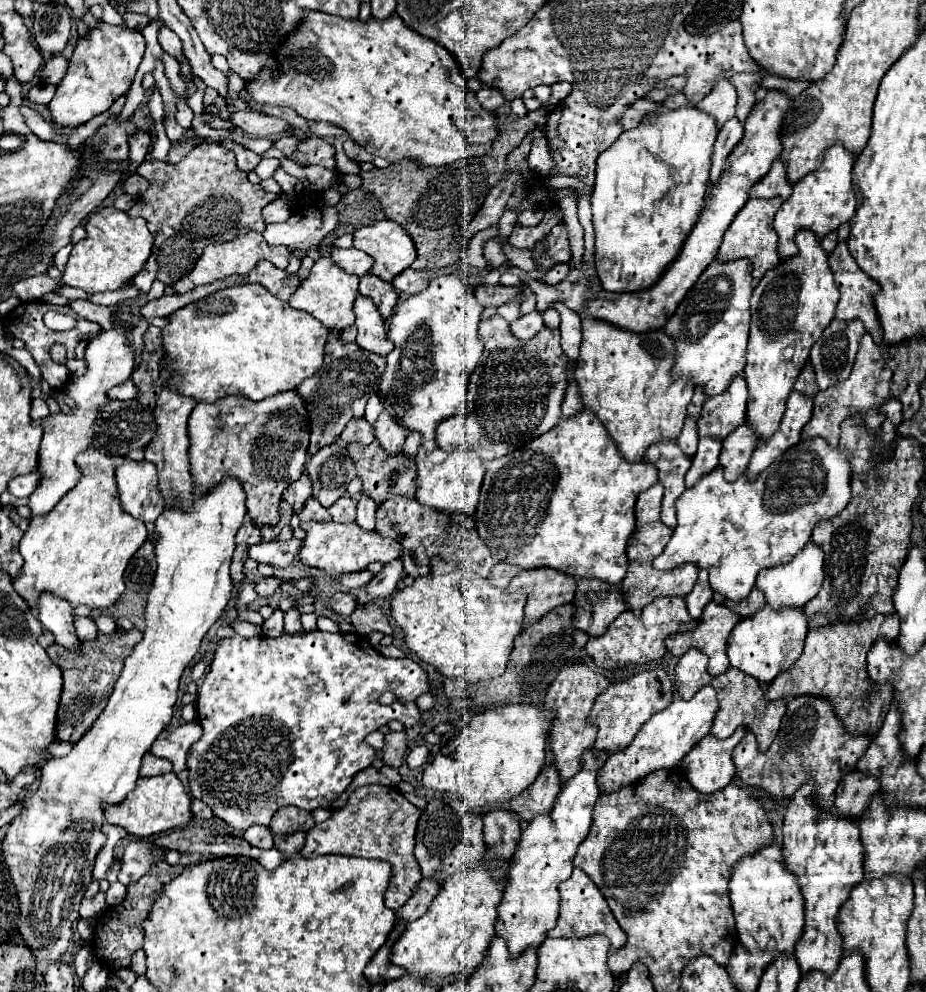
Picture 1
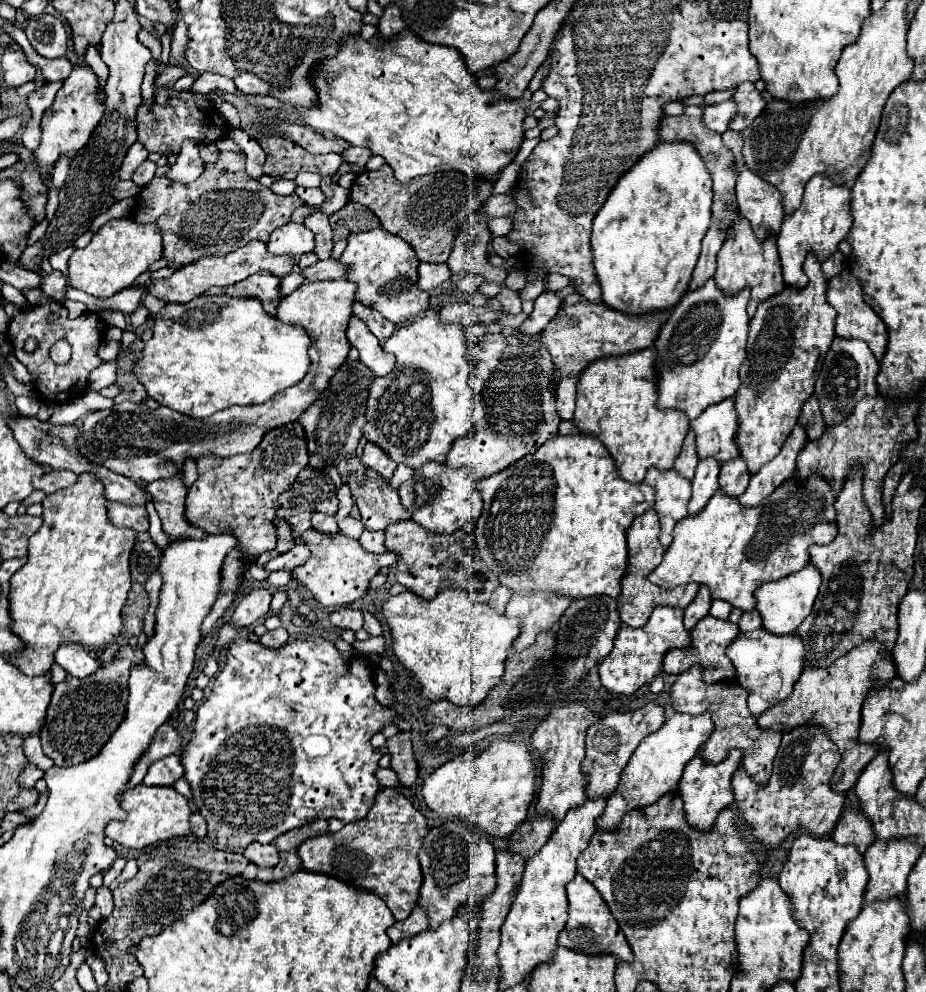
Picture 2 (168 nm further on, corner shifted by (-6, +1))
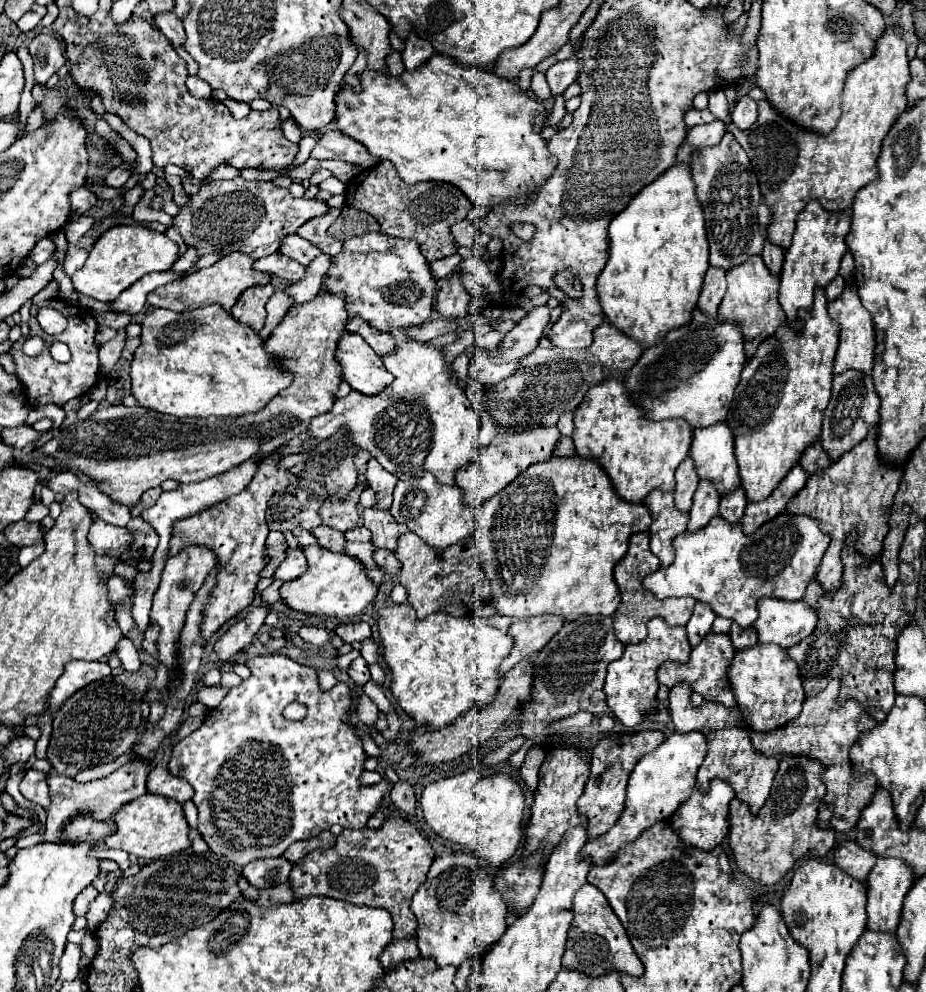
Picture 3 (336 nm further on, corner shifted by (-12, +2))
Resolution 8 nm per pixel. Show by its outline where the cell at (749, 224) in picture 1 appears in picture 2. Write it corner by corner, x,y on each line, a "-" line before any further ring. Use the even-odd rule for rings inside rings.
742,217
732,229
732,237
724,241
722,249
718,251
718,267
716,267
714,279
718,287
722,287
722,291
726,293
738,293
744,287
750,287
752,297
748,303
748,315
752,317
752,313
756,313
756,305
764,301
764,297
770,297
772,293
780,293
780,289
784,287
784,279
780,271
780,257
776,249
776,237
770,235
764,241
760,241
754,235
754,227

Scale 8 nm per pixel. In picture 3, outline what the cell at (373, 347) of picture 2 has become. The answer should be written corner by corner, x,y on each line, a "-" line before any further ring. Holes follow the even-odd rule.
344,332
338,342
336,360
342,368
342,380
364,396
380,394
394,382
392,374
384,368
382,358
358,334

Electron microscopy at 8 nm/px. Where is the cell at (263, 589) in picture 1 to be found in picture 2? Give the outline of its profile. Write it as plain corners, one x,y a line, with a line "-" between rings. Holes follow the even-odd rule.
266,587
252,589
236,607
234,615
230,617
230,623
236,627
250,627
254,621
264,617
270,611
270,601
272,601
272,591

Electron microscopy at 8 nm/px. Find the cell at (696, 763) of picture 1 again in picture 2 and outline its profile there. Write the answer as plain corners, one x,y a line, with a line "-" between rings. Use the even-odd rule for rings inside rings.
730,749
728,755
724,757
724,761
720,761
720,763
704,761
702,753
696,753
692,757
692,761
686,765
684,775
678,783
678,793
684,801
684,809
688,813
688,821
692,821
692,825
696,825
698,829
710,829
712,821
716,819
716,813
734,801
732,773
740,767
740,761
742,761
740,749

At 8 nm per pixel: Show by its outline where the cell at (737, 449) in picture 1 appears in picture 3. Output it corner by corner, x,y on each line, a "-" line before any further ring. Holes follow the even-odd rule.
742,488
726,494
722,500
720,500
720,516
722,520
730,522
730,524
736,524
740,522
740,518
744,516
744,508
746,508
746,496
742,492

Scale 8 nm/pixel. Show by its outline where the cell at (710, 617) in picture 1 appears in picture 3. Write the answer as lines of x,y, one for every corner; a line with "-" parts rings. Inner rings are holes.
710,632
696,648
692,648
690,652
690,660
686,664
664,664
660,670
658,670
658,682
672,688
680,682
686,682
692,692
698,692
704,696
704,700
710,700
710,702
718,702
718,704
724,704
726,708
734,708
736,706
736,700
734,700
734,694
730,690
730,682
728,682
728,668
730,668
730,660
734,658
734,648
732,648
732,642
730,642
730,636
728,634
714,634

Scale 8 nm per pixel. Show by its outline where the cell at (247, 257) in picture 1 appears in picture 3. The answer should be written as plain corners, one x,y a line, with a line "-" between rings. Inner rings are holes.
230,254
230,256
224,256
220,262
216,262
210,268
196,270
182,280
176,280
172,284
166,284
166,286
150,292
148,304
154,306
154,308
166,308
166,310
172,310
172,312
186,312
186,310
196,310
196,308
210,306
210,304
220,304
226,312
230,312
230,308
236,304
240,294
246,288
256,286
256,284
260,284
260,286
268,284
268,276
252,270
250,256

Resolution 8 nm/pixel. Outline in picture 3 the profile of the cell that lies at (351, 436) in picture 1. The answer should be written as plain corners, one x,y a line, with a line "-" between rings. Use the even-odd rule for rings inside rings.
356,486
354,490
348,492
348,496
344,500
328,500
320,510
322,524
326,524
330,528
336,528
340,532
346,532
346,530
354,528
356,522
358,522
356,502
358,502
360,492
362,492
362,488

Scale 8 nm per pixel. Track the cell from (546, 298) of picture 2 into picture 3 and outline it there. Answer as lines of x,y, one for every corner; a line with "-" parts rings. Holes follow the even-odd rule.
538,306
532,312
528,312
500,342
500,358
502,362
512,362
520,360
522,356
530,354
536,346
538,340
548,324
550,308
548,306

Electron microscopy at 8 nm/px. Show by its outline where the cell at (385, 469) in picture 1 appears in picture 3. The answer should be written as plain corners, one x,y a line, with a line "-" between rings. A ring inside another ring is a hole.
366,508
362,512
364,526
372,532
372,544
374,548
384,548
394,552
396,550
396,540
406,534
404,524
394,524
390,512
378,512
376,508

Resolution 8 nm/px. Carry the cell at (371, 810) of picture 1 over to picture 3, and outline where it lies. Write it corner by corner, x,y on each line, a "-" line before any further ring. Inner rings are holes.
398,812
376,830
342,830
336,846
330,850
310,852
304,860
294,864
290,872
290,886
294,900
310,896
328,896
352,904
384,908
392,914
394,940
412,938
416,934
416,920
410,912
410,900
432,866
434,850
428,840
-
308,860
312,866
308,866

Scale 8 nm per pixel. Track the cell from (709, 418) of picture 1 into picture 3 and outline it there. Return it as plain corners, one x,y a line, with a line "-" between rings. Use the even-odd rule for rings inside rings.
726,422
714,428
698,428
692,438
690,458
700,480
710,480
720,496
736,490
738,464
734,460
734,436

